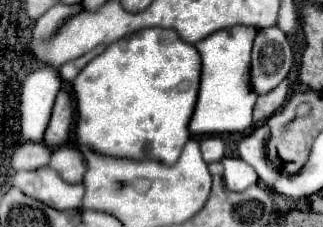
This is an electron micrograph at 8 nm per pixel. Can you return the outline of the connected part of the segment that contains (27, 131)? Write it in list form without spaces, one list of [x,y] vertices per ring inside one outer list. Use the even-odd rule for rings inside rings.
[[[40,63],[22,83],[20,121],[22,137],[28,141],[42,141],[50,123],[54,99],[60,91],[60,67]]]

